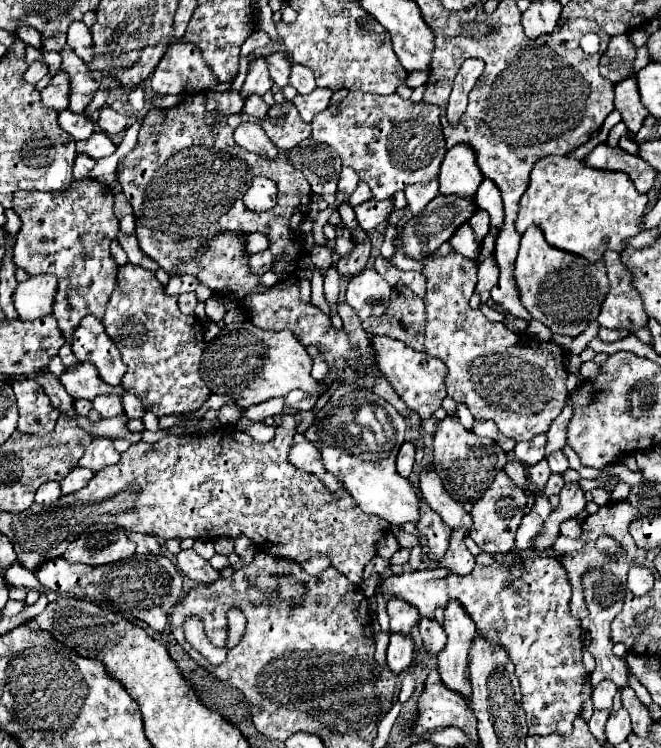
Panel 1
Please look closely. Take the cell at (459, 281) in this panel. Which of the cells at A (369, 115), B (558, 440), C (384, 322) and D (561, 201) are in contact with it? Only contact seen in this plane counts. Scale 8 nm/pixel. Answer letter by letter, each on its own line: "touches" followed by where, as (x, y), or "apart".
A: apart
B: touches (556, 417)
C: touches (425, 324)
D: apart

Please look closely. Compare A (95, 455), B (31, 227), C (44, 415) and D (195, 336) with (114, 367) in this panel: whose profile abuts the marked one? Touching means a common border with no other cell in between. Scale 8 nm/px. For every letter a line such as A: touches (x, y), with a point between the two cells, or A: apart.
A: apart
B: touches (80, 322)
C: apart
D: touches (117, 348)

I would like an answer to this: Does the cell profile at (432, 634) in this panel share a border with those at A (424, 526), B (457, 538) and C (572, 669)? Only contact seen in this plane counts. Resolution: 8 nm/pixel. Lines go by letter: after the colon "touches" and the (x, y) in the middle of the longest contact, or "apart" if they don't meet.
A: apart
B: apart
C: touches (427, 617)

